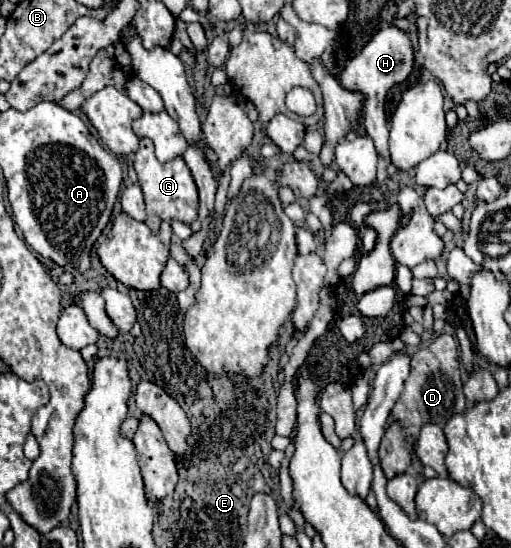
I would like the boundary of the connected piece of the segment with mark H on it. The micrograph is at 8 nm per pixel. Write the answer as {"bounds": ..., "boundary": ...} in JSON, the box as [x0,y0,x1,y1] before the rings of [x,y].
{"bounds":[340,26,414,158],"boundary":[[[386,26],[378,32],[374,32],[374,36],[368,40],[368,44],[362,48],[362,52],[358,56],[354,56],[342,70],[340,74],[340,84],[348,90],[358,90],[362,92],[366,98],[364,102],[364,126],[368,136],[372,138],[372,142],[376,144],[378,154],[390,158],[388,154],[388,122],[386,122],[386,114],[384,114],[384,106],[386,106],[386,92],[396,86],[406,82],[406,78],[412,74],[414,70],[414,50],[412,50],[412,42],[408,38],[408,34],[396,26]]]}

